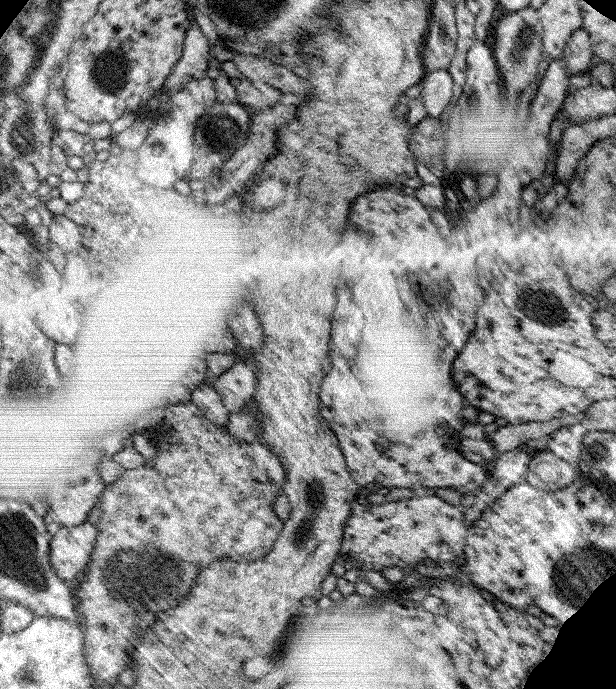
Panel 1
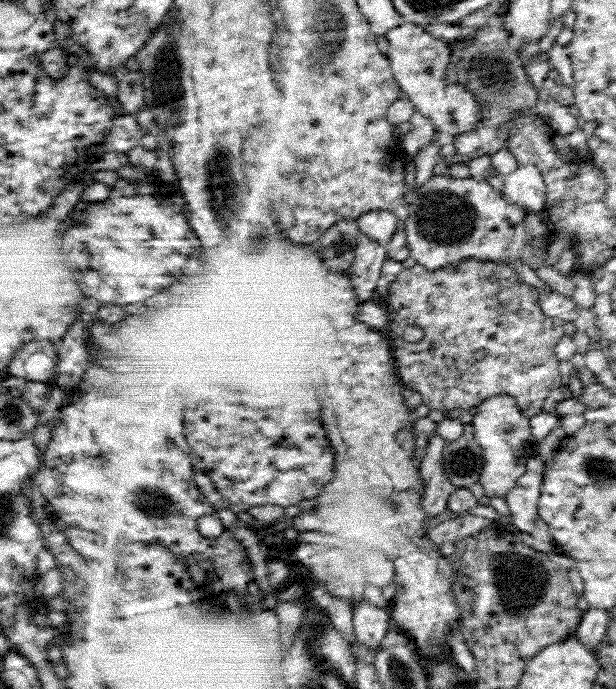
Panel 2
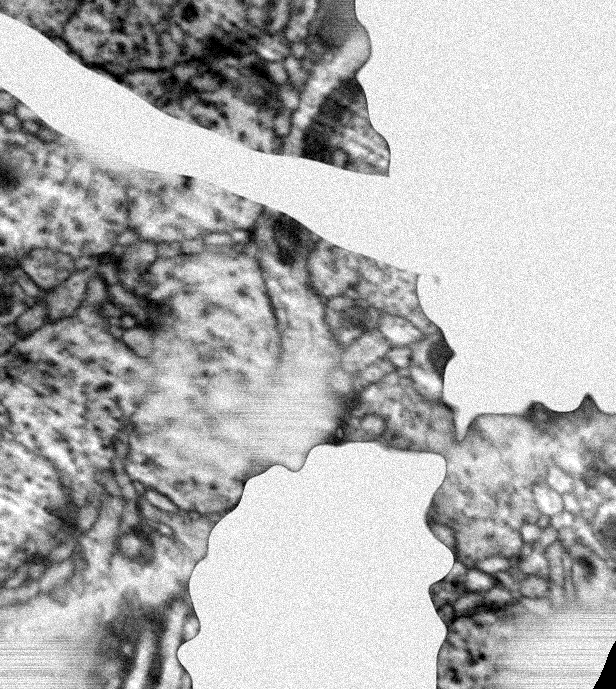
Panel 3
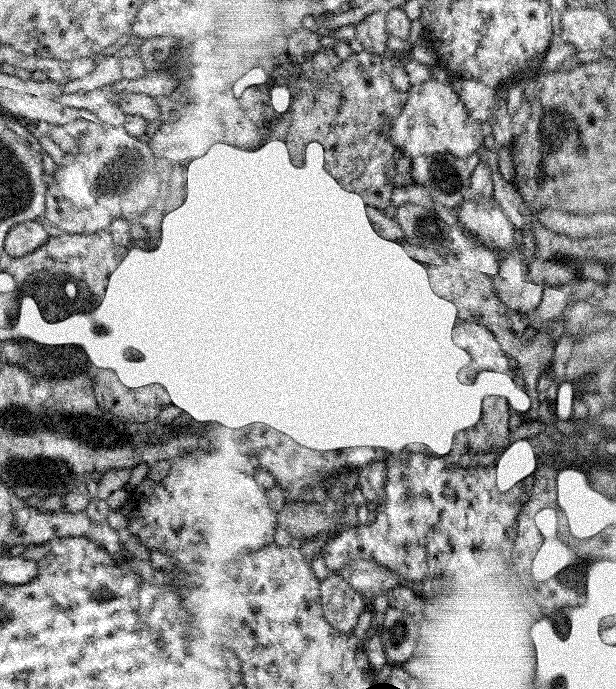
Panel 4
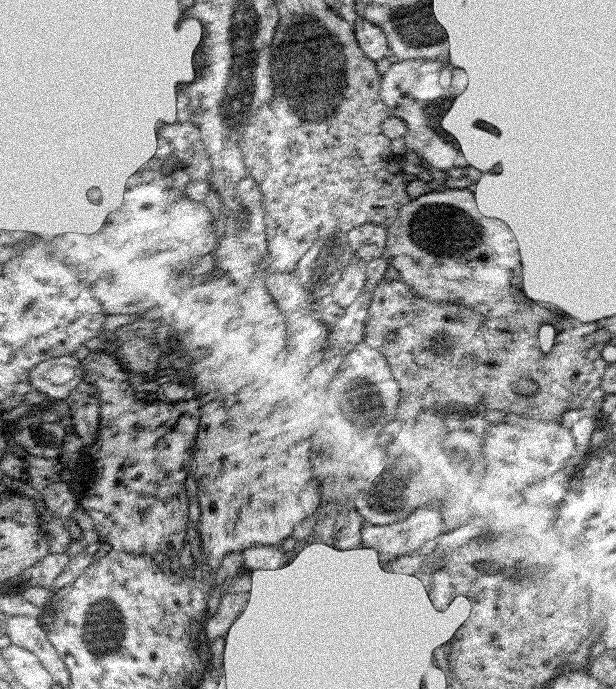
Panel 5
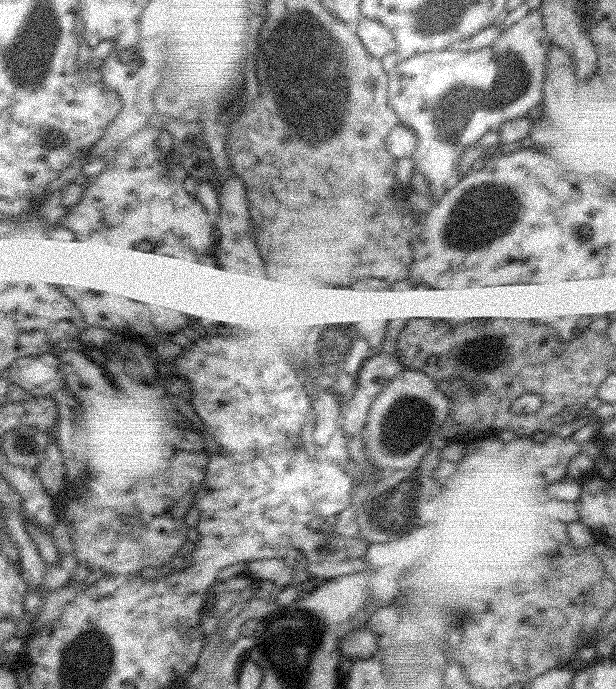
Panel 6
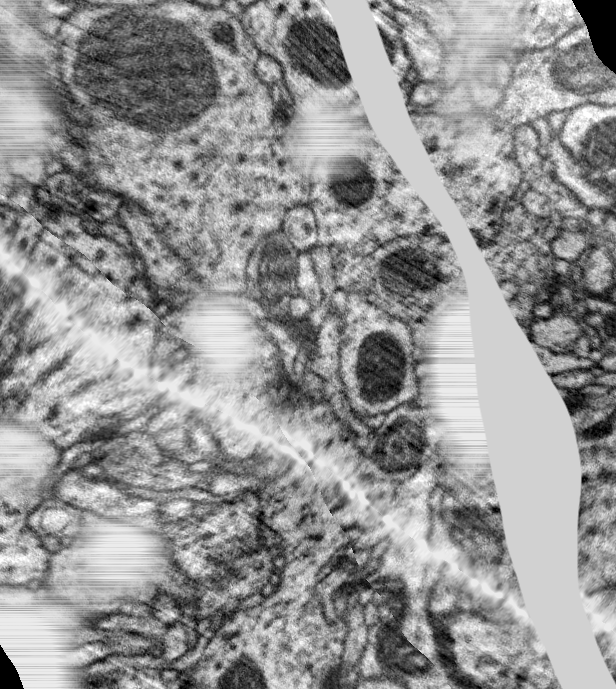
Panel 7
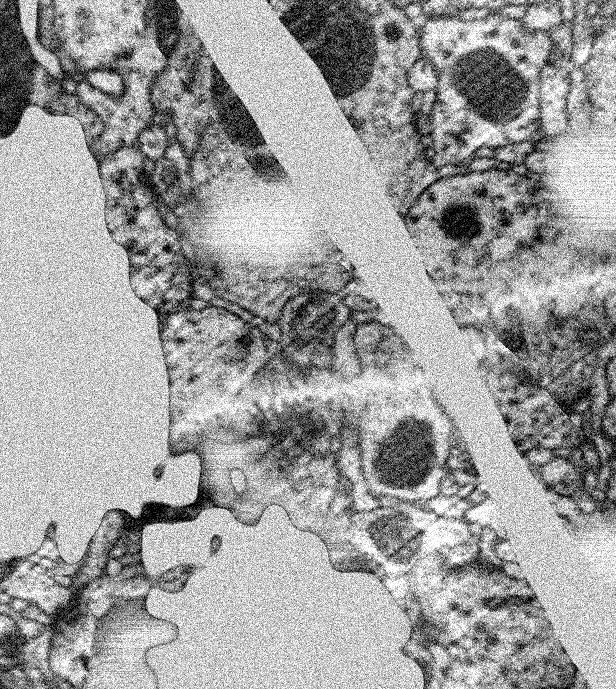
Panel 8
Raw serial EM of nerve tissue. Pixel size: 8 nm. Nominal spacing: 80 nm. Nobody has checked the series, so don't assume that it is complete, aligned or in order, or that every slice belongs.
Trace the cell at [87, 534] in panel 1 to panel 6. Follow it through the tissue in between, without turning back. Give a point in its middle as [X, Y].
[376, 38]

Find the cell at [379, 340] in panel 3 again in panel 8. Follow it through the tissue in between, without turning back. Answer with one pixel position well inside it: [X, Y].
[345, 362]

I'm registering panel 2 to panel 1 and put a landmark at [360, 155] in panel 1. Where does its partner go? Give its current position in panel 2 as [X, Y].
[367, 500]

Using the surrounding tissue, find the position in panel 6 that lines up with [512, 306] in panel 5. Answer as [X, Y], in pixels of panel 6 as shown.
[522, 331]

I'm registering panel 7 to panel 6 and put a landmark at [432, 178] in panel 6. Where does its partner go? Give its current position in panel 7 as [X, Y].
[300, 101]

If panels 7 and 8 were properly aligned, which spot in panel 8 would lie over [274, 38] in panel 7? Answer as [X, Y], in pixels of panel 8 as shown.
[440, 55]

